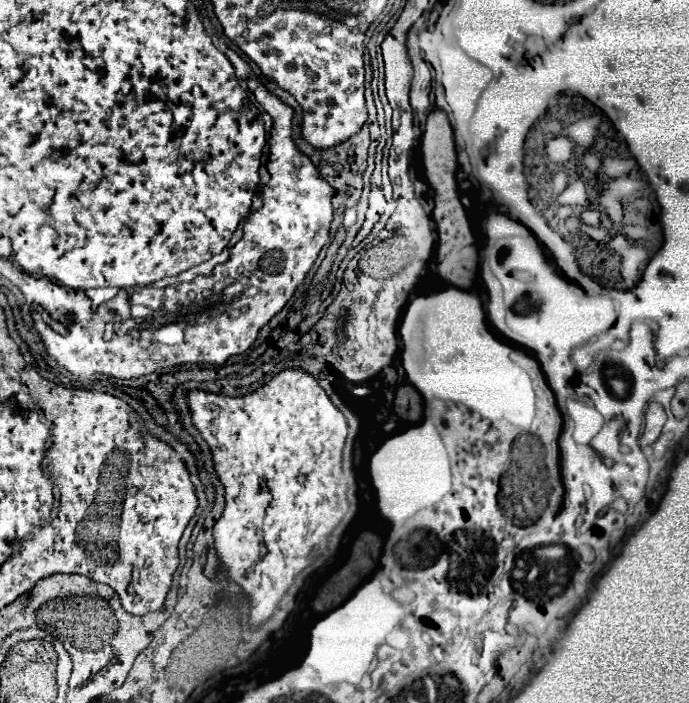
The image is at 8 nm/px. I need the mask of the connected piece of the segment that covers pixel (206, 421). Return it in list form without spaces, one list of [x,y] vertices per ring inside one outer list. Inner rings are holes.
[[[284,369],[270,383],[266,383],[264,387],[256,389],[254,393],[250,393],[246,397],[224,397],[224,395],[214,395],[214,393],[204,393],[204,391],[192,391],[188,395],[188,407],[192,411],[194,425],[198,427],[204,441],[210,445],[210,449],[214,453],[214,465],[216,465],[218,477],[226,487],[226,509],[224,509],[220,521],[214,525],[214,545],[216,545],[216,551],[218,551],[218,555],[222,559],[222,565],[228,571],[230,579],[246,591],[246,595],[252,603],[250,625],[258,627],[274,613],[276,605],[280,603],[280,599],[284,597],[288,587],[292,585],[294,577],[304,567],[308,567],[326,549],[328,535],[332,533],[332,529],[342,521],[344,513],[348,511],[346,475],[344,475],[344,447],[346,447],[346,441],[348,441],[348,435],[350,435],[350,425],[348,425],[347,419],[344,419],[344,415],[332,405],[332,401],[328,399],[326,391],[318,385],[318,381],[302,369]]]

